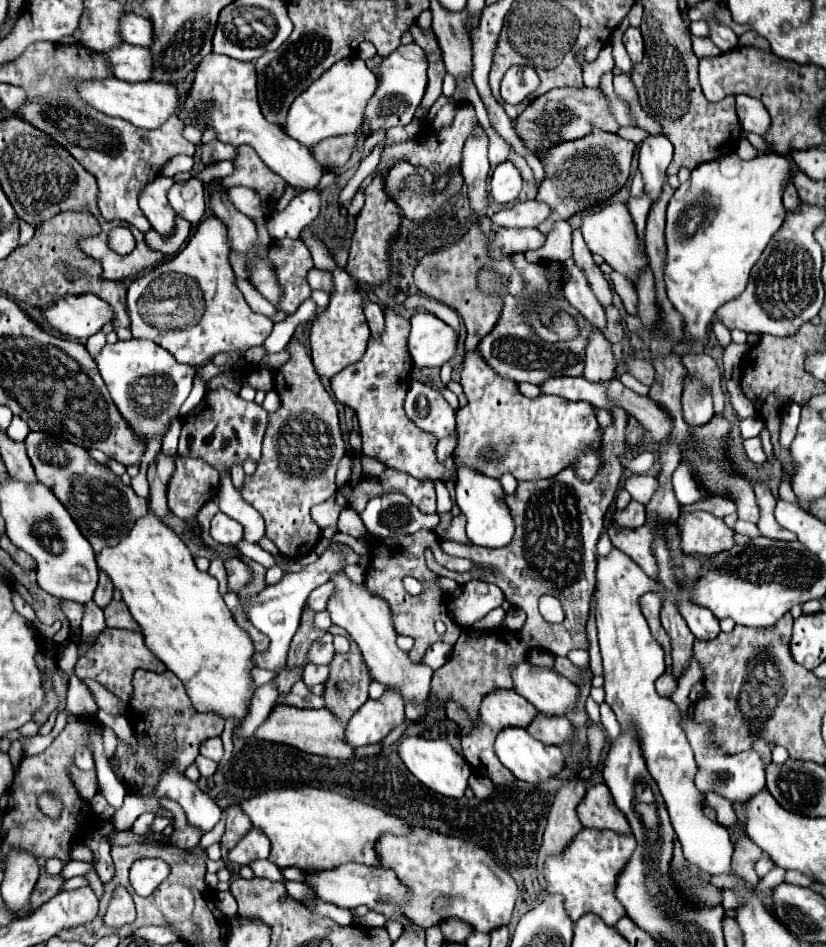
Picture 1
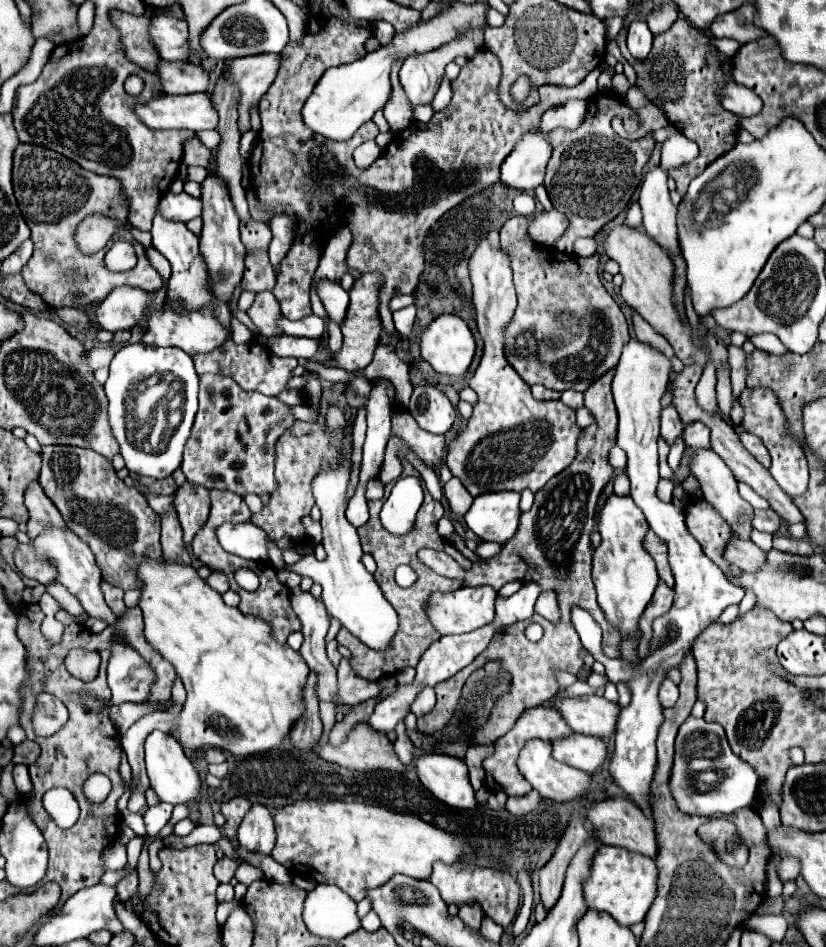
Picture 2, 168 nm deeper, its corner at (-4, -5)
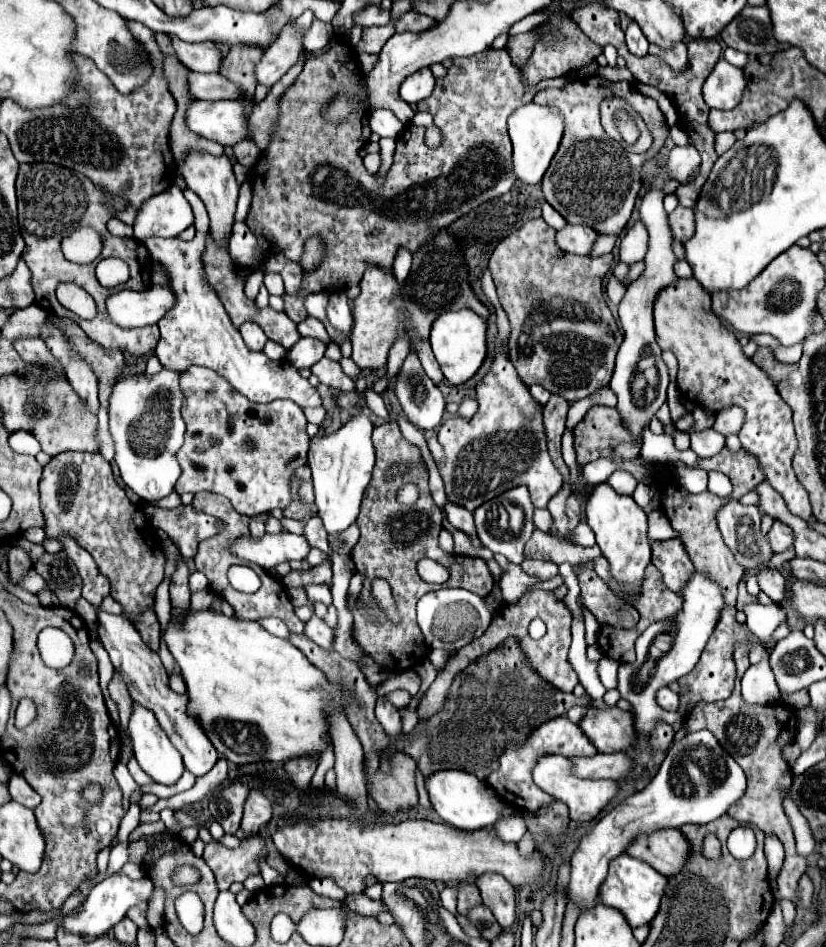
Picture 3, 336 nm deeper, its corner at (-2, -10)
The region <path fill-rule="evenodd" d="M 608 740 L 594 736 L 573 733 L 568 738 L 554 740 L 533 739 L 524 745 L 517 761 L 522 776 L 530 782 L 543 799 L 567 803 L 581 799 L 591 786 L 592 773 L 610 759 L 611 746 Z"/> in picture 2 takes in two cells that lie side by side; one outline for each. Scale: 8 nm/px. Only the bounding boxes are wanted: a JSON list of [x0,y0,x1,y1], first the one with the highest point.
[[552,733,610,774],[517,740,591,803]]

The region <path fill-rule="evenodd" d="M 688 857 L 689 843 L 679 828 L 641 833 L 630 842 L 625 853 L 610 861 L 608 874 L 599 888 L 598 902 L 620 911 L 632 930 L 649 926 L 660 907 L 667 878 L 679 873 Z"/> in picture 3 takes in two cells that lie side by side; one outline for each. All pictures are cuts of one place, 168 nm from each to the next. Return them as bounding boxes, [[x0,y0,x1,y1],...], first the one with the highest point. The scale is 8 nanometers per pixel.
[[625,828,689,878],[598,852,667,930]]

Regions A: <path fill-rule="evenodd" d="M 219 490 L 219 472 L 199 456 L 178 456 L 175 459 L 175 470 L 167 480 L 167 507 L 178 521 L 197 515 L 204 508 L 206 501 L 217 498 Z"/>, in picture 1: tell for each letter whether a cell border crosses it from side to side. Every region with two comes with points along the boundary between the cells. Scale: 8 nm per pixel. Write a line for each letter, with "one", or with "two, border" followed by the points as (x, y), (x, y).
A: one

